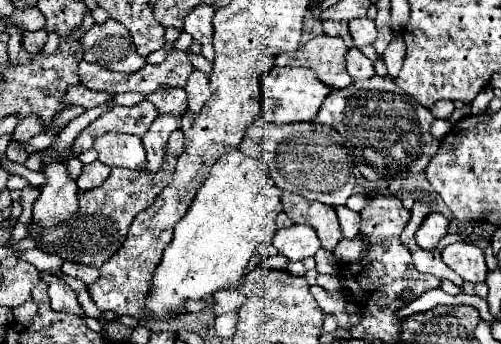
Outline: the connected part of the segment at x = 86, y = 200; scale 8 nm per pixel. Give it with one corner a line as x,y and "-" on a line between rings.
178,129
170,135
168,145
166,145
166,155
164,163
158,171
148,173
148,171
130,171
130,169
112,169
110,177
104,181
104,185
92,189
92,191
82,191
78,195
80,211
66,223
62,223
56,229
40,229
36,223
30,223
30,237
38,239
40,243
46,245
48,253
56,253
64,261
76,261
82,265
90,267
102,267
104,261
108,261
124,243
126,233
138,215
138,211
148,209
160,191
172,181
172,173
176,167
176,159
184,149
184,133

